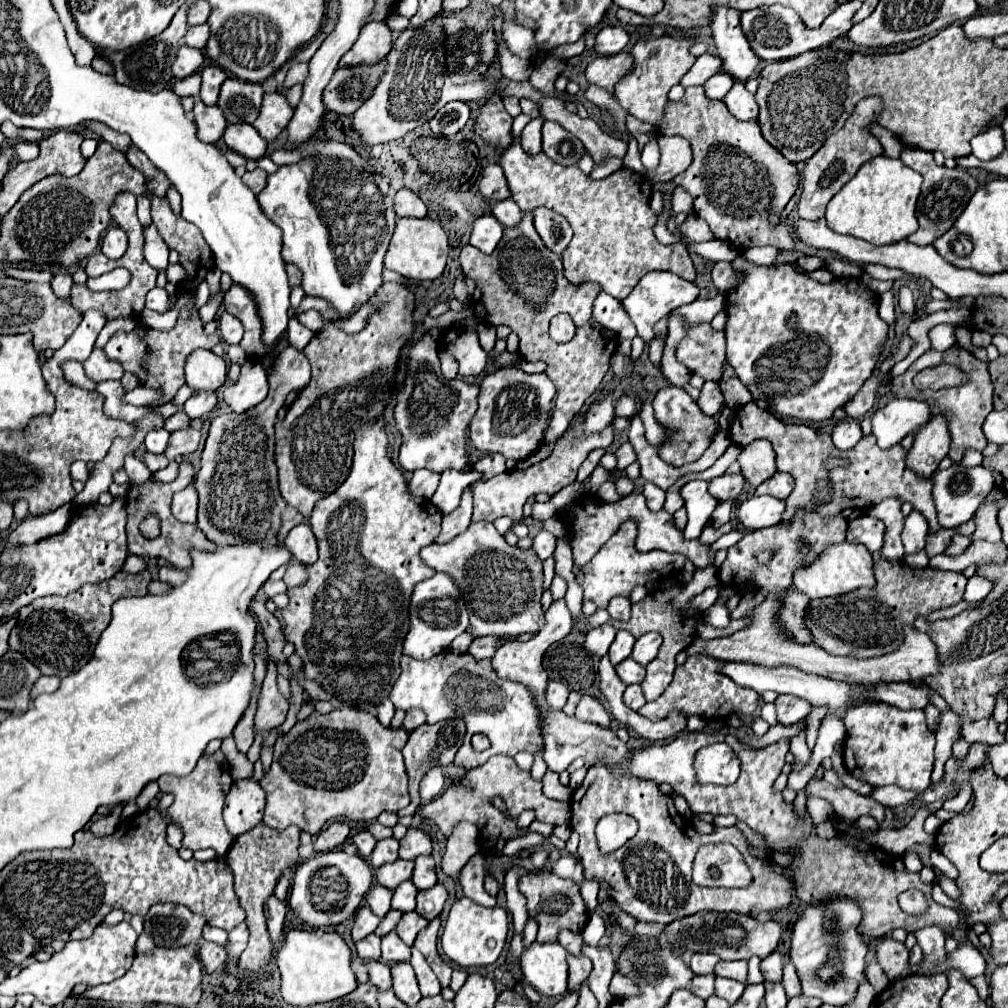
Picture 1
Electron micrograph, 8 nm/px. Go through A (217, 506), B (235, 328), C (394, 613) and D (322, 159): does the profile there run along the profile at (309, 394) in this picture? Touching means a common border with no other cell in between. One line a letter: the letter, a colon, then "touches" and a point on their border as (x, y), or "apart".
A: touches (276, 464)
B: apart
C: touches (350, 465)
D: touches (328, 302)

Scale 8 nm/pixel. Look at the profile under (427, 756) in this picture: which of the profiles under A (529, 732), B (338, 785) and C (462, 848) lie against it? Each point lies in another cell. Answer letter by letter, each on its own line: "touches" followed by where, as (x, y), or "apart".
A: touches (457, 719)
B: touches (406, 772)
C: apart

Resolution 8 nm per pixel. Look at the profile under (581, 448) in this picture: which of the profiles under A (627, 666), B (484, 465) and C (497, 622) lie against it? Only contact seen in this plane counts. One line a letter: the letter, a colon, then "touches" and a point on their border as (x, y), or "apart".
A: apart
B: touches (493, 476)
C: touches (482, 521)

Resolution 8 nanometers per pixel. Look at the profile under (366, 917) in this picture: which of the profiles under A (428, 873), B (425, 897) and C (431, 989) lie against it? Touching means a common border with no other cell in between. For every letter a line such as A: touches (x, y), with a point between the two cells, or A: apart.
A: apart
B: apart
C: apart

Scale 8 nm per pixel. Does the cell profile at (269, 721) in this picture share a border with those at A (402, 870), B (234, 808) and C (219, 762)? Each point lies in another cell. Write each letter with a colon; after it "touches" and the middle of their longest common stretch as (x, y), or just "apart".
A: apart
B: apart
C: apart

